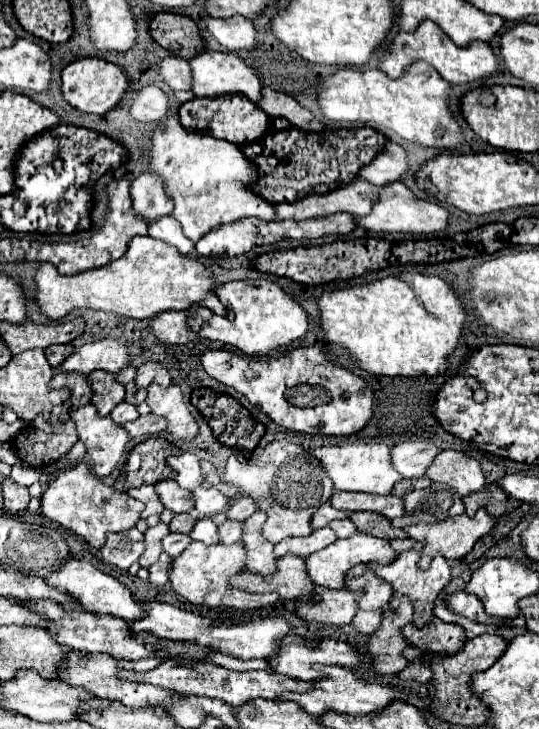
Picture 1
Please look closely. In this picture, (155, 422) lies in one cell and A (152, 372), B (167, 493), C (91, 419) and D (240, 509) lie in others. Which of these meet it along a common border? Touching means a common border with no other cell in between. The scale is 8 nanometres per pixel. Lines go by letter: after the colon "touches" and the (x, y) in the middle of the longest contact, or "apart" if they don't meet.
A: apart
B: apart
C: touches (125, 430)
D: apart

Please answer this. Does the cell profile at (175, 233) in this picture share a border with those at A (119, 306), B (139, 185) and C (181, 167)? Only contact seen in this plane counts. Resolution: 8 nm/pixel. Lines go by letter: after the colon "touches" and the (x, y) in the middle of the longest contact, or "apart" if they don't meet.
A: touches (167, 243)
B: touches (159, 218)
C: touches (182, 229)

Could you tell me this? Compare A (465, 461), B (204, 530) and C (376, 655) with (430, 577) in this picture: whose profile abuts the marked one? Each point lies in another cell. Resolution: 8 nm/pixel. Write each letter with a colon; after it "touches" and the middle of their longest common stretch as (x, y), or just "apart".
A: apart
B: apart
C: touches (409, 601)

